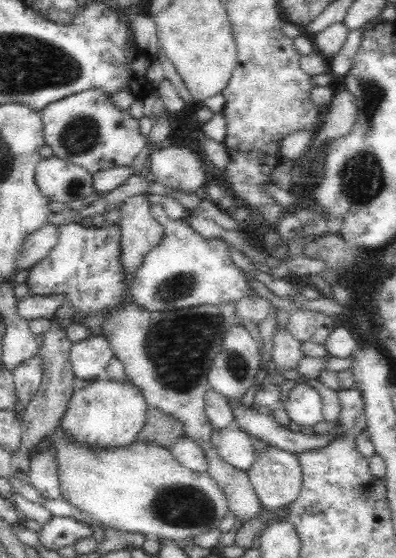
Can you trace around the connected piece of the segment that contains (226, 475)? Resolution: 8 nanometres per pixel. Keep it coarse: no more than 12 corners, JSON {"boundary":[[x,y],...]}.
{"boundary":[[235,304],[77,315],[148,407],[182,422],[243,525],[265,510],[204,396]]}

